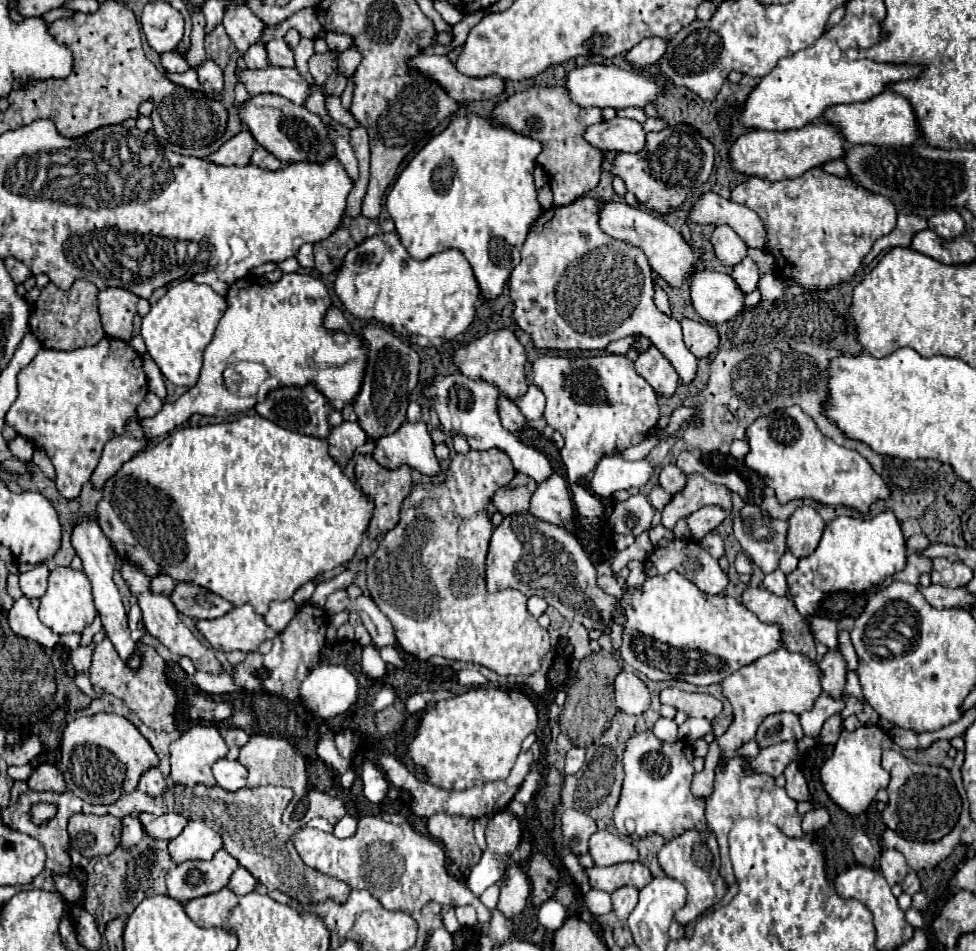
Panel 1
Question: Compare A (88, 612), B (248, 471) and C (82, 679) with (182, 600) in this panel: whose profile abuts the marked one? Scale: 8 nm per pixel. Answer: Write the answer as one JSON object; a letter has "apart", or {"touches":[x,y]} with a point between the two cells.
{"A":"apart","B":{"touches":[207,589]},"C":"apart"}

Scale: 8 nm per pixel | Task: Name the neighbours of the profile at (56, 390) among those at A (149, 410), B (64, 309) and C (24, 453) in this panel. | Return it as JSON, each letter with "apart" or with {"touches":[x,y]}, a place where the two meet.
{"A":{"touches":[139,403]},"B":{"touches":[73,349]},"C":{"touches":[28,440]}}

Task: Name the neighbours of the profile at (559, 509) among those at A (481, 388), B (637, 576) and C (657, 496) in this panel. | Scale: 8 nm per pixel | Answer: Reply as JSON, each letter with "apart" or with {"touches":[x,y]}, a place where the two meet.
{"A":{"touches":[546,479]},"B":"apart","C":"apart"}

